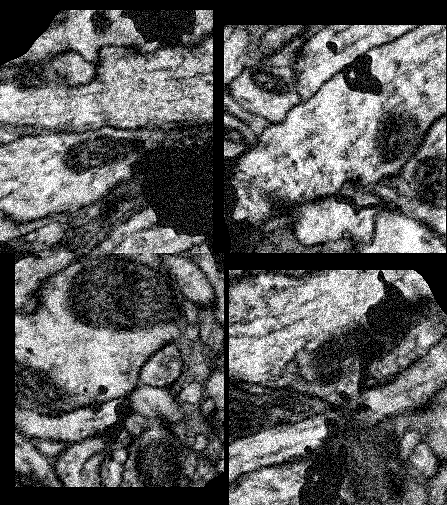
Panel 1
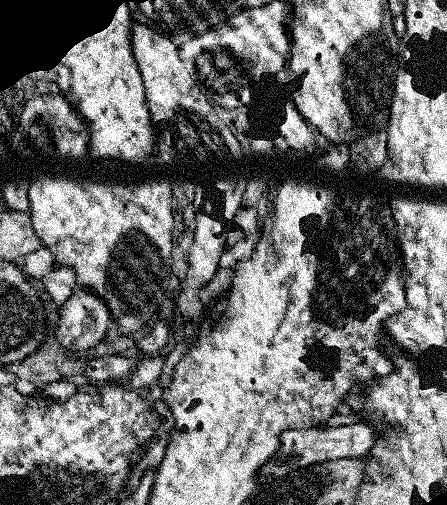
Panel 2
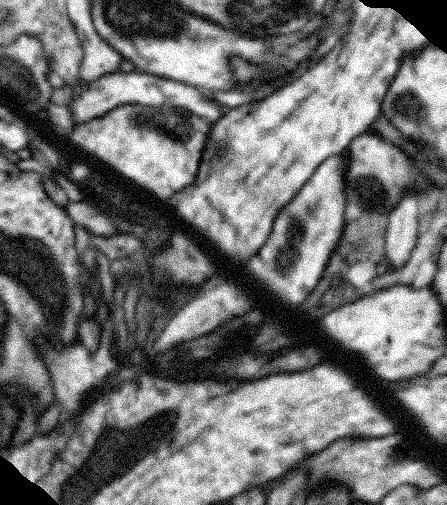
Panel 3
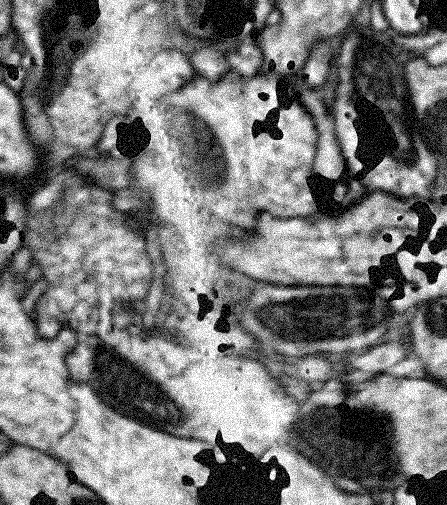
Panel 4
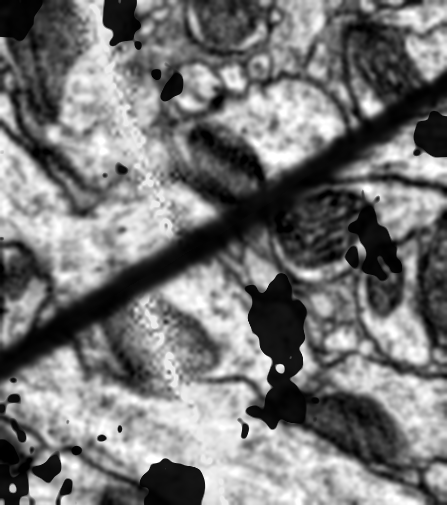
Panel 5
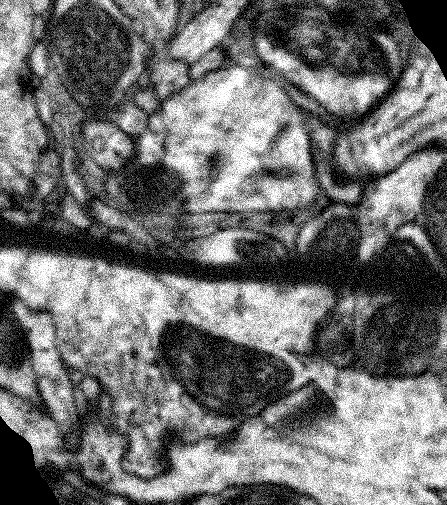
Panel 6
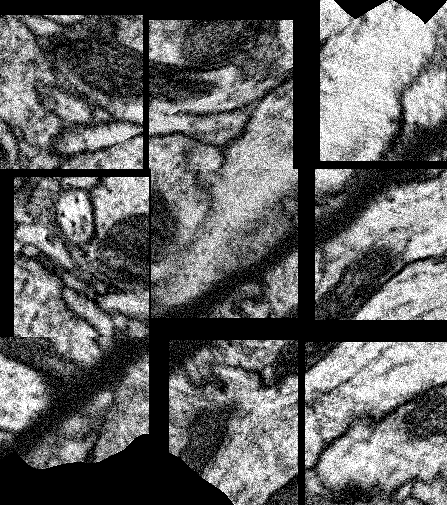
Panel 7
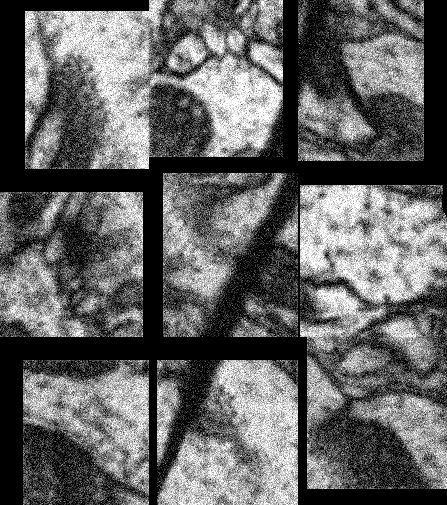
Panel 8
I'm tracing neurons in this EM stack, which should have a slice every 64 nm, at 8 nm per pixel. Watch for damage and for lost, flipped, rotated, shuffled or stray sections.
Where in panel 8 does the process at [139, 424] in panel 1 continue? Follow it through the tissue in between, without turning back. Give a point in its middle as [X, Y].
[235, 40]

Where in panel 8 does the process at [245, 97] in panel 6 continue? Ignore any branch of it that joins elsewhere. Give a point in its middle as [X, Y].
[202, 121]

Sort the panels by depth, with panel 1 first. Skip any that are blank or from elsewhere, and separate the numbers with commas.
1, 3, 8, 7, 4, 5, 2, 6

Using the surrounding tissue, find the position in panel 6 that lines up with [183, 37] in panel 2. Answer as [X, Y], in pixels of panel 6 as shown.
[422, 226]

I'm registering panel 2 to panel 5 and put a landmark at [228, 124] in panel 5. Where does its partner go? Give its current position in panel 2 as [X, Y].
[98, 287]

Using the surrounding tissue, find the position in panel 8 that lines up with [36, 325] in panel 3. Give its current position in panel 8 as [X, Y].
[43, 162]

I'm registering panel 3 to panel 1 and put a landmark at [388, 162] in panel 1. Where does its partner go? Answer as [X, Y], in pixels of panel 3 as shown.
[221, 131]

